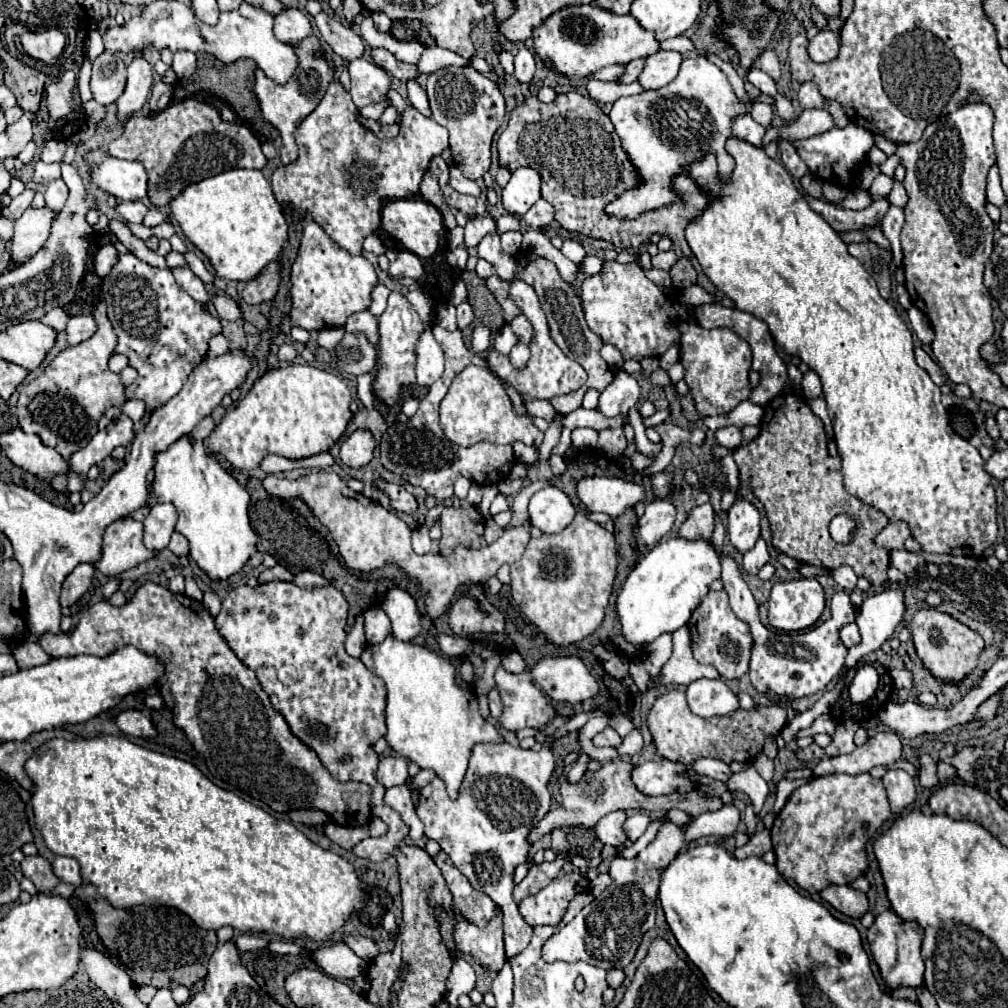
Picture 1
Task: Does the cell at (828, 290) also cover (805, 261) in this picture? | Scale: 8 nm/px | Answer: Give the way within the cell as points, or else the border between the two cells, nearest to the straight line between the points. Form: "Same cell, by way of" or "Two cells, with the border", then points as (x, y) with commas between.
Same cell, by way of (820, 279)

